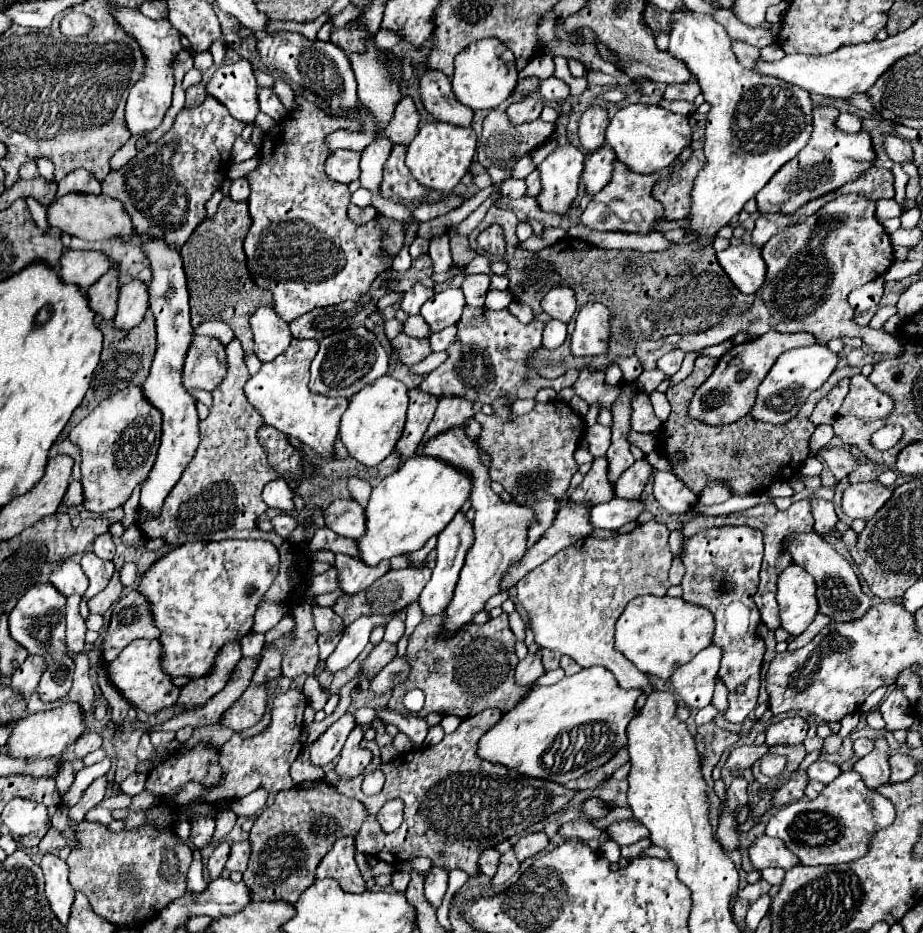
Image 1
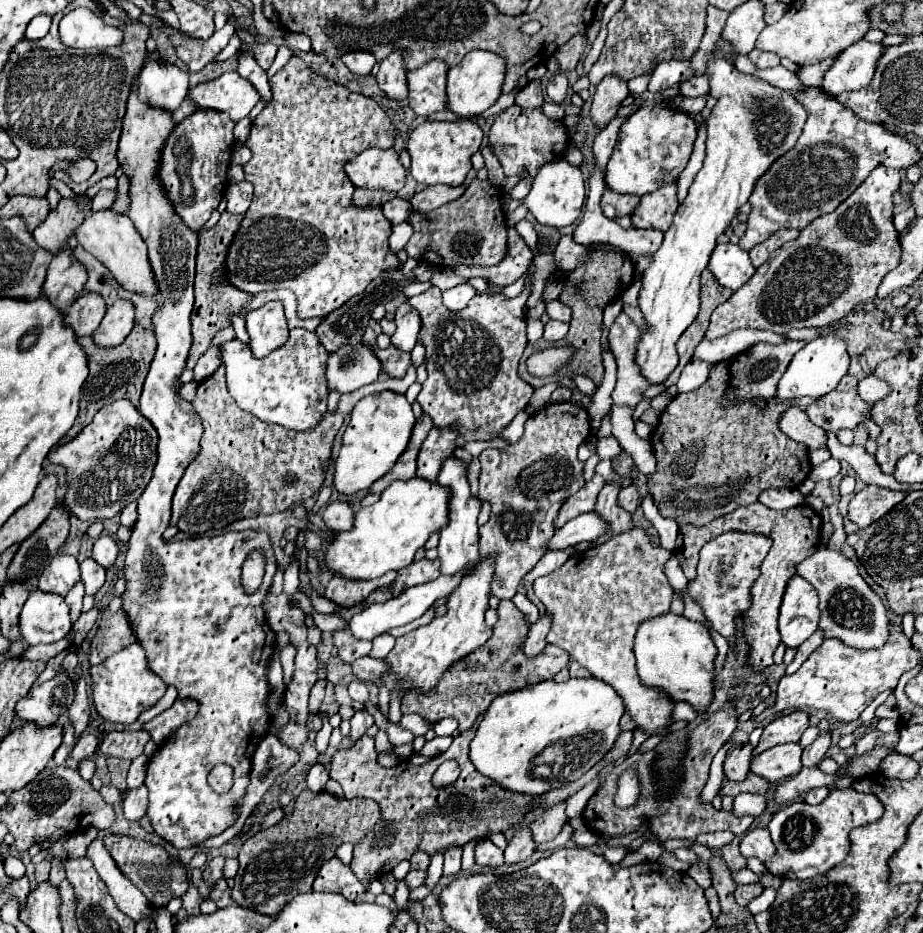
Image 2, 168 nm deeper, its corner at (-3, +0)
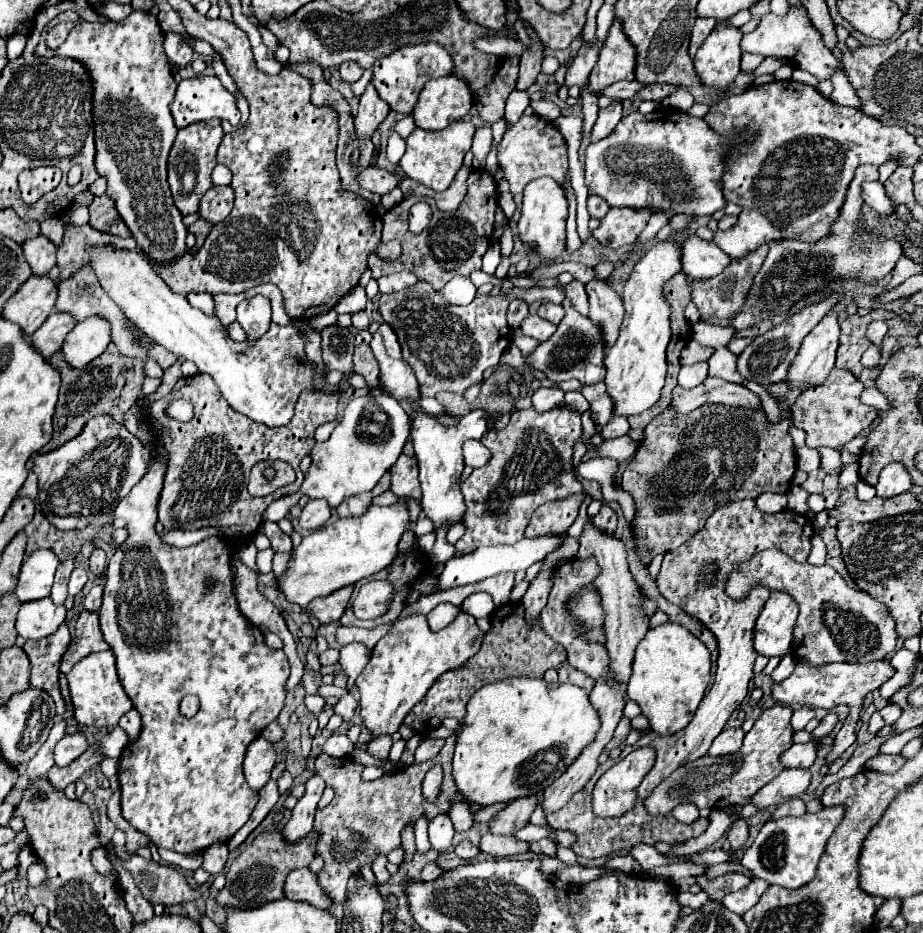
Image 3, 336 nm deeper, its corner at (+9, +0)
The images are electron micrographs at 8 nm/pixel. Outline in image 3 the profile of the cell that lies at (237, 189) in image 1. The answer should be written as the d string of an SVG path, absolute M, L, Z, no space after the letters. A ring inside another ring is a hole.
M226 185L226 187L212 187L200 199L198 215L202 219L206 219L208 223L216 225L216 223L220 223L220 221L224 221L228 217L228 213L232 211L232 201L234 201L234 193L232 193L230 185Z

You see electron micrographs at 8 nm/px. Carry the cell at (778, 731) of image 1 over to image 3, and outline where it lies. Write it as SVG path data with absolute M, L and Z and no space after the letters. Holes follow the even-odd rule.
M788 705L768 707L754 721L754 727L746 733L744 745L740 747L740 751L736 751L734 755L722 755L722 757L704 755L696 761L690 761L678 767L644 801L648 815L666 817L680 803L692 803L698 809L704 809L704 807L726 809L726 807L738 807L738 805L744 807L746 803L750 803L750 799L784 769L780 763L780 755L792 745L792 735L794 735L790 717L792 717L792 709ZM732 765L736 773L730 773Z

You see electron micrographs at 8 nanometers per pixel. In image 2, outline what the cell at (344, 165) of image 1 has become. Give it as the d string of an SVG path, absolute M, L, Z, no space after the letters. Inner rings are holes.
M370 147L344 165L346 175L356 187L400 191L404 187L406 171L400 165L394 149Z

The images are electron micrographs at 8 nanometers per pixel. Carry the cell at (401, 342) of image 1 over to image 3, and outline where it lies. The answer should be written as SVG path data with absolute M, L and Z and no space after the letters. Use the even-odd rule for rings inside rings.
M358 345L354 351L354 373L362 375L370 387L378 387L378 365L372 357L370 345Z

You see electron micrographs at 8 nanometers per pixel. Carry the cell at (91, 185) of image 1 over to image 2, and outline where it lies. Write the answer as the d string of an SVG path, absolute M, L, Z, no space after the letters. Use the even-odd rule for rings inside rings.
M86 195L76 197L62 197L58 207L48 213L48 217L32 231L38 245L44 245L44 249L56 253L60 245L68 241L68 235L84 217L90 213L92 199Z

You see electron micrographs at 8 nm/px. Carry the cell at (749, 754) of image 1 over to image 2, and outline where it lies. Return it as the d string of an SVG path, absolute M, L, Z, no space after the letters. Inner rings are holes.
M786 743L776 745L772 749L766 749L750 759L750 771L758 777L764 777L770 783L776 783L780 779L792 777L800 771L800 753L802 747L798 743Z

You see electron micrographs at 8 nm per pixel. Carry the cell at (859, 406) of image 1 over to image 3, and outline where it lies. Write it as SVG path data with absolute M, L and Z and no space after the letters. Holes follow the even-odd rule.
M876 387L864 389L864 393L862 393L862 401L864 401L866 405L878 409L878 411L890 411L890 409L892 409L890 401L888 401L888 399L886 399L886 397L876 389Z

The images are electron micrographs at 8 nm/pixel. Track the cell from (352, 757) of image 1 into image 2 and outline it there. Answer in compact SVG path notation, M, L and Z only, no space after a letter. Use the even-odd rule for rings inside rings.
M358 711L358 713L354 713L354 717L350 719L350 725L352 725L350 743L356 743L356 741L368 731L368 727L374 725L374 719L372 719L372 715L366 713L366 711Z

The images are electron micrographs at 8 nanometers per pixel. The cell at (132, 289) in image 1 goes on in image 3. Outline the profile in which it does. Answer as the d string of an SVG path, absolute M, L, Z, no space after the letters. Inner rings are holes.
M88 317L88 321L78 323L66 335L62 343L62 355L68 365L80 369L102 355L108 343L108 321L100 321L100 317Z

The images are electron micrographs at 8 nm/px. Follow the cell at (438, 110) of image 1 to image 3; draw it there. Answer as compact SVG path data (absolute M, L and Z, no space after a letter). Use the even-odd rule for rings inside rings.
M438 43L406 45L406 47L392 51L386 57L380 57L376 63L378 65L372 67L372 85L380 93L380 99L388 101L390 109L394 109L398 113L406 113L406 115L412 113L412 105L416 103L416 97L420 95L426 81L452 75L452 71L454 71L452 57Z

